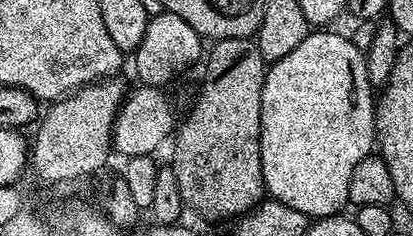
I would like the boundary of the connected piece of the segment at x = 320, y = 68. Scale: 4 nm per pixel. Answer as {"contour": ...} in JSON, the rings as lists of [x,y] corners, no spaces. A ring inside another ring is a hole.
{"contour":[[[325,29],[314,30],[299,46],[291,49],[291,53],[287,53],[287,57],[276,60],[266,70],[263,101],[261,102],[261,168],[263,169],[265,190],[283,205],[291,205],[291,209],[299,209],[299,213],[310,216],[314,220],[328,219],[330,215],[341,215],[344,212],[344,207],[347,207],[349,203],[351,173],[355,173],[355,165],[359,165],[359,161],[374,154],[377,133],[375,91],[369,86],[362,48],[357,48],[351,40],[344,39],[341,35],[328,35],[327,32],[328,30]]]}

